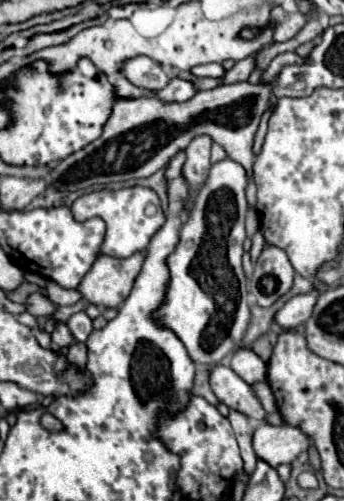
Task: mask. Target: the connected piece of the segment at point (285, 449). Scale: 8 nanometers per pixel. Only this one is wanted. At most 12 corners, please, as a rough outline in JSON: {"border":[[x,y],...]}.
{"border":[[291,424],[255,430],[257,458],[305,464],[311,440]]}

